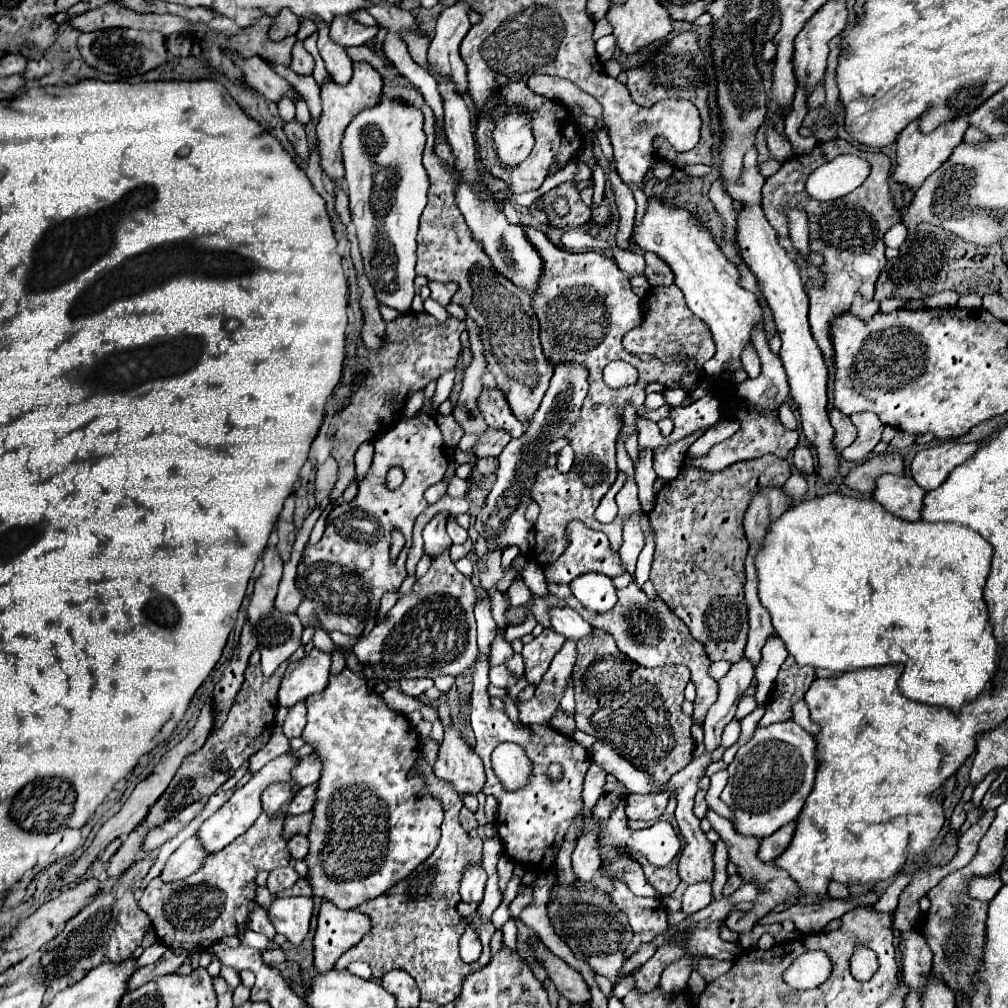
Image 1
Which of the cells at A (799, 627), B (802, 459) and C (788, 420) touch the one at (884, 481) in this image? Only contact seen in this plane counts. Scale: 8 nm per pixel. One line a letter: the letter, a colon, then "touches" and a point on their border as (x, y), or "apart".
A: touches (894, 514)
B: apart
C: apart

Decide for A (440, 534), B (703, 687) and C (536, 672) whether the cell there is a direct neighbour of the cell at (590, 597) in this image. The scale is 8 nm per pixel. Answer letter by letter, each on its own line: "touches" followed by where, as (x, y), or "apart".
A: apart
B: touches (594, 610)
C: apart

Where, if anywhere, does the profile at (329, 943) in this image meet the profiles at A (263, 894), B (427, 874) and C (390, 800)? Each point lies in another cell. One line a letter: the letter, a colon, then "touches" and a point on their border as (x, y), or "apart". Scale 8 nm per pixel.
A: apart
B: touches (361, 938)
C: touches (338, 906)

